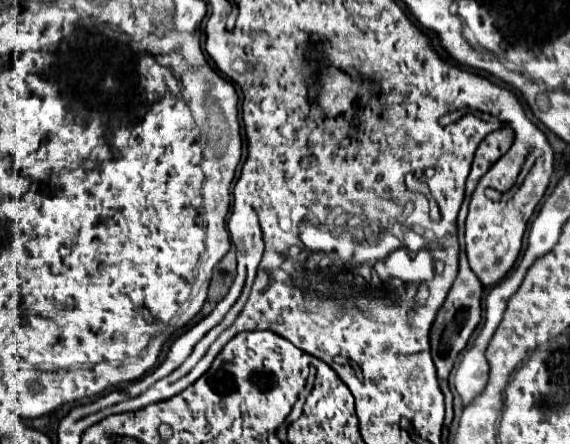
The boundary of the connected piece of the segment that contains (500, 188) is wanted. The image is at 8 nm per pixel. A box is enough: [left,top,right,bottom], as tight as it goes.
[465,141,553,287]

